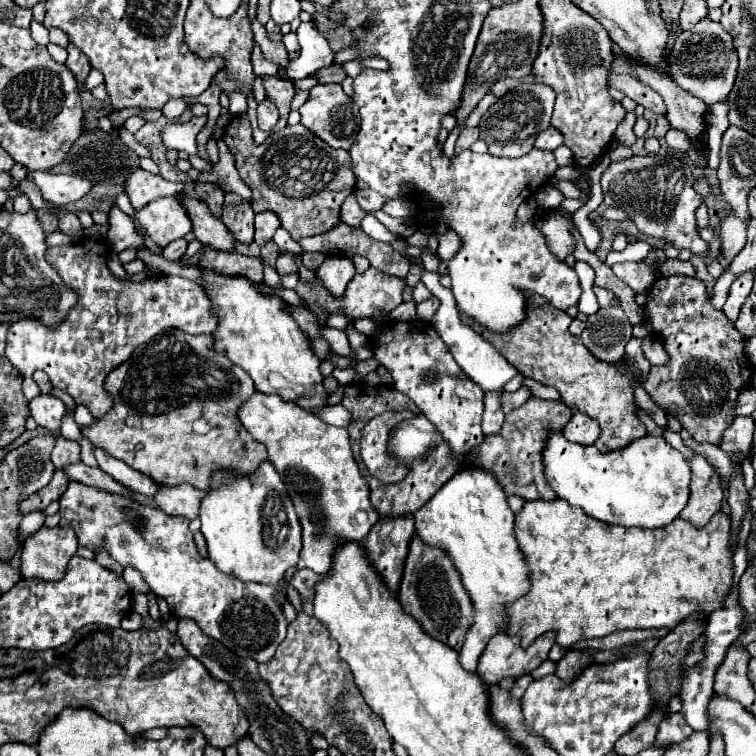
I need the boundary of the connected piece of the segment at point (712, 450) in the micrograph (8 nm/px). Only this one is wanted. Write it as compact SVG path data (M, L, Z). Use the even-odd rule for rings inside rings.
M693 437L685 439L685 445L687 445L691 451L705 455L705 457L721 471L721 477L723 477L725 481L729 481L729 475L731 475L733 467L731 467L731 459L729 459L729 455L727 455L725 451L721 451L717 445L711 445L711 443L697 443Z

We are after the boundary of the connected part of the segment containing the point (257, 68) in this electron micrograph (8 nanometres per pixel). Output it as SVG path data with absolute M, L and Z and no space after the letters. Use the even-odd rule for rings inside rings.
M257 43L253 45L253 51L251 51L251 63L253 63L253 73L255 73L257 77L259 77L259 75L275 75L275 73L277 73L279 77L289 79L283 69L277 69L273 63L269 63L269 61L263 57L263 53L261 53L261 49L259 49Z

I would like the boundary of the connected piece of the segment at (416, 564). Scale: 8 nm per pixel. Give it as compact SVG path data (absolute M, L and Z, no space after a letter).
M415 535L409 547L407 563L405 563L405 573L403 581L397 593L397 599L403 607L405 613L409 613L421 629L435 637L437 641L443 641L451 649L459 651L465 639L465 633L473 625L473 605L471 599L461 583L461 577L451 563L451 559L439 551L439 549L429 549L427 545L421 543L421 539Z

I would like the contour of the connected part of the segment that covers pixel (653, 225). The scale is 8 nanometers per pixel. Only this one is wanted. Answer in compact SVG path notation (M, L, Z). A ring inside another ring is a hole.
M635 155L611 163L601 175L601 187L605 205L627 211L641 233L665 239L677 249L691 249L695 255L707 251L707 243L699 237L695 223L695 209L703 203L703 197L693 189L693 173L687 163L659 155Z

